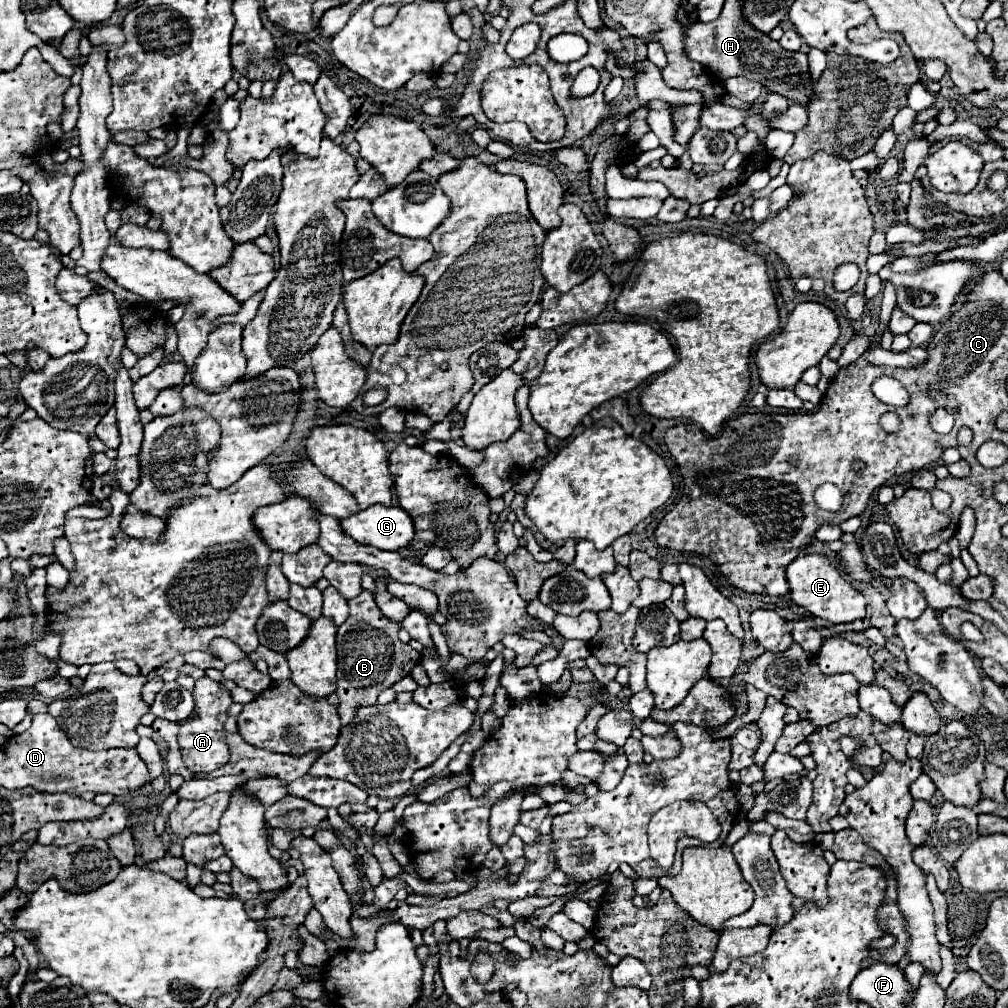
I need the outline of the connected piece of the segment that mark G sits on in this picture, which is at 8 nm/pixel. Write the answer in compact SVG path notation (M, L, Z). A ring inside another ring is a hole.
M373 504L341 520L341 528L359 544L395 552L409 548L415 536L413 520L403 508L381 504Z

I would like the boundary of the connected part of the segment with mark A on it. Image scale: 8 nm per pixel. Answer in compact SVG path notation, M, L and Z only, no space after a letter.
M203 676L195 682L195 714L197 714L197 720L183 726L179 730L179 748L181 748L181 754L183 754L183 762L185 766L191 770L191 772L213 772L217 768L221 768L223 764L229 762L229 750L227 750L227 744L225 744L225 730L223 730L223 724L225 724L225 718L227 718L227 710L231 706L231 694L227 688L223 688L221 682L213 682L211 678Z

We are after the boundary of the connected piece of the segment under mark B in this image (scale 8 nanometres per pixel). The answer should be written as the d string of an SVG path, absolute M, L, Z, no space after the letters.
M363 590L359 596L349 600L349 618L337 630L337 696L339 696L339 718L341 724L349 724L357 714L357 708L373 706L381 690L393 686L417 666L419 652L397 638L399 624L385 620L377 608L373 594Z

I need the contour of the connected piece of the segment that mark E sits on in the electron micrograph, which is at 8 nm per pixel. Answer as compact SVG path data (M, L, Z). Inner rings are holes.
M799 554L787 566L787 582L793 602L807 608L813 616L819 616L833 624L865 618L863 592L857 590L851 582L847 582L843 574L837 570L837 566L825 554Z

